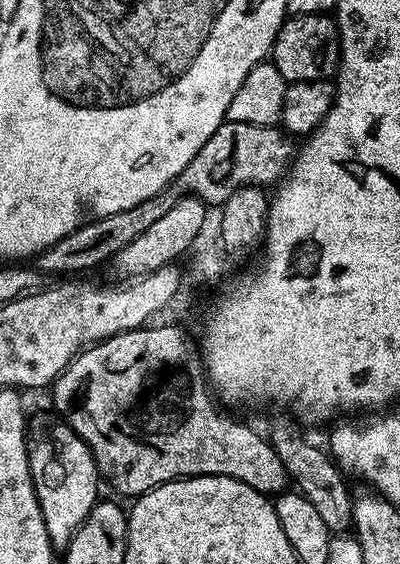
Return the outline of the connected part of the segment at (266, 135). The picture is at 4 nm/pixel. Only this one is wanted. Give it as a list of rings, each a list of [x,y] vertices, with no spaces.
[[[226,120],[206,144],[198,148],[194,160],[190,160],[190,164],[182,168],[182,172],[165,190],[150,196],[150,200],[142,200],[142,204],[134,204],[134,208],[126,208],[126,212],[114,212],[114,216],[102,216],[98,220],[87,222],[82,228],[70,232],[70,236],[58,240],[58,244],[50,244],[50,248],[35,255],[35,269],[44,276],[83,275],[80,274],[83,270],[92,270],[103,262],[111,263],[116,254],[126,248],[126,244],[138,240],[138,236],[147,232],[161,216],[166,216],[166,212],[170,212],[170,208],[174,208],[180,198],[191,196],[202,199],[205,206],[223,206],[243,186],[275,187],[288,173],[298,153],[294,142],[291,135],[276,126]]]

